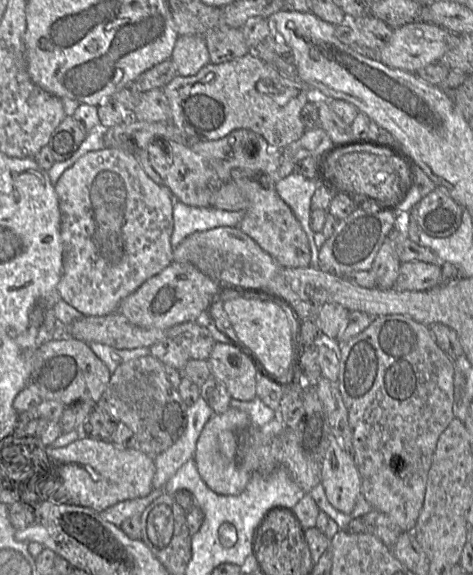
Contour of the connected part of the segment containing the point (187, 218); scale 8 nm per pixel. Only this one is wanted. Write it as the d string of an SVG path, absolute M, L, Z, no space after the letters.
M174 200L171 245L174 249L183 239L198 231L221 226L238 226L244 214L244 210L228 211L213 207L194 207Z

